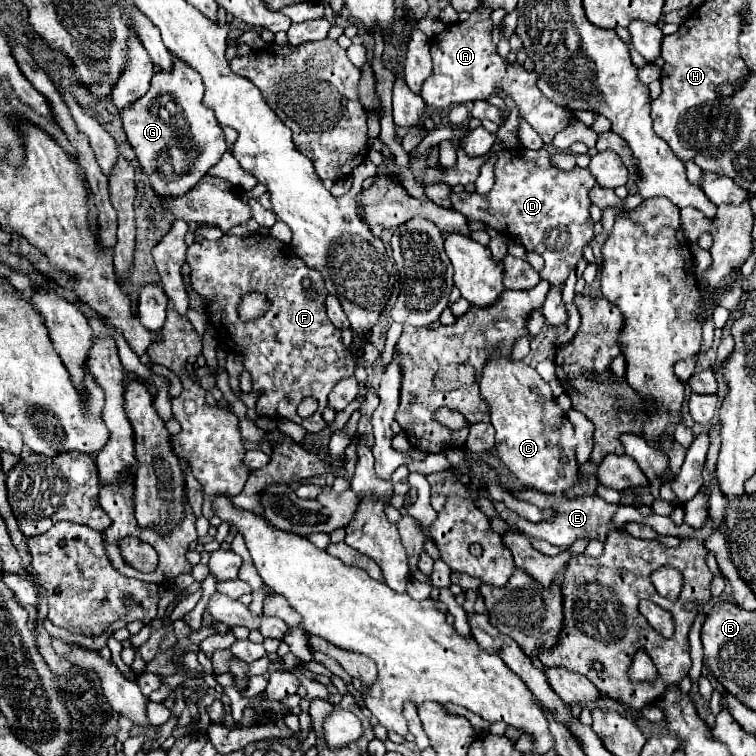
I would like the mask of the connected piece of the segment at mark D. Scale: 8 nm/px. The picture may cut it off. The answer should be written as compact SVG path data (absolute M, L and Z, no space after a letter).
M508 148L508 150L502 150L498 152L496 156L496 168L494 168L494 174L496 174L496 180L494 180L494 188L482 196L478 192L450 192L450 202L452 202L452 208L462 212L468 220L480 220L484 224L488 224L490 228L494 228L496 232L508 236L508 238L520 238L520 242L524 244L524 248L528 252L534 252L538 256L544 258L544 272L540 272L540 276L544 280L548 280L552 284L548 296L546 296L546 302L544 302L544 308L542 308L542 314L546 318L548 324L552 326L558 326L558 324L564 324L568 320L568 314L564 310L564 304L562 304L562 286L564 286L564 280L568 278L568 272L582 260L582 250L590 244L590 240L594 238L594 232L592 232L592 218L588 214L588 208L590 208L590 190L594 188L596 180L592 176L592 172L588 168L580 168L580 166L574 166L572 170L564 172L564 170L558 170L554 166L550 166L550 154L546 148L540 148L540 150L528 150L528 148Z

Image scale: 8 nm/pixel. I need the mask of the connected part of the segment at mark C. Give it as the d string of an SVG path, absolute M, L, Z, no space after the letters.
M494 352L490 354L490 360L484 364L480 378L480 394L490 408L492 426L496 428L496 452L500 460L510 468L510 472L514 472L522 484L536 488L540 492L552 494L552 492L570 490L574 486L574 476L578 472L578 462L574 456L574 446L576 446L574 428L568 422L566 414L558 408L556 400L552 398L548 382L544 382L540 374L522 360L514 362L512 354L504 356Z

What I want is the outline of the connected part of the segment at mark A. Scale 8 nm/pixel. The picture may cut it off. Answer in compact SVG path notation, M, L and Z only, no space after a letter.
M478 8L470 14L466 22L456 22L446 26L446 30L432 38L432 62L434 72L422 84L422 100L432 108L452 108L456 104L486 100L494 94L494 86L500 86L506 94L512 96L520 114L526 122L540 134L540 138L550 144L552 138L562 132L570 122L570 112L546 100L536 86L536 74L526 72L520 64L510 64L502 60L492 44L492 20L488 8Z

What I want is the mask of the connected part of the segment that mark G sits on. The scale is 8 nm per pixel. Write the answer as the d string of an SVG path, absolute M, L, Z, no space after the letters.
M176 60L170 72L160 72L152 76L150 90L140 100L136 100L134 104L130 104L130 108L124 108L120 112L128 142L134 146L136 158L142 164L144 172L148 174L150 184L158 196L182 196L188 190L192 190L228 148L224 140L224 132L214 112L210 112L210 108L202 104L202 94L204 94L202 78L192 68Z

